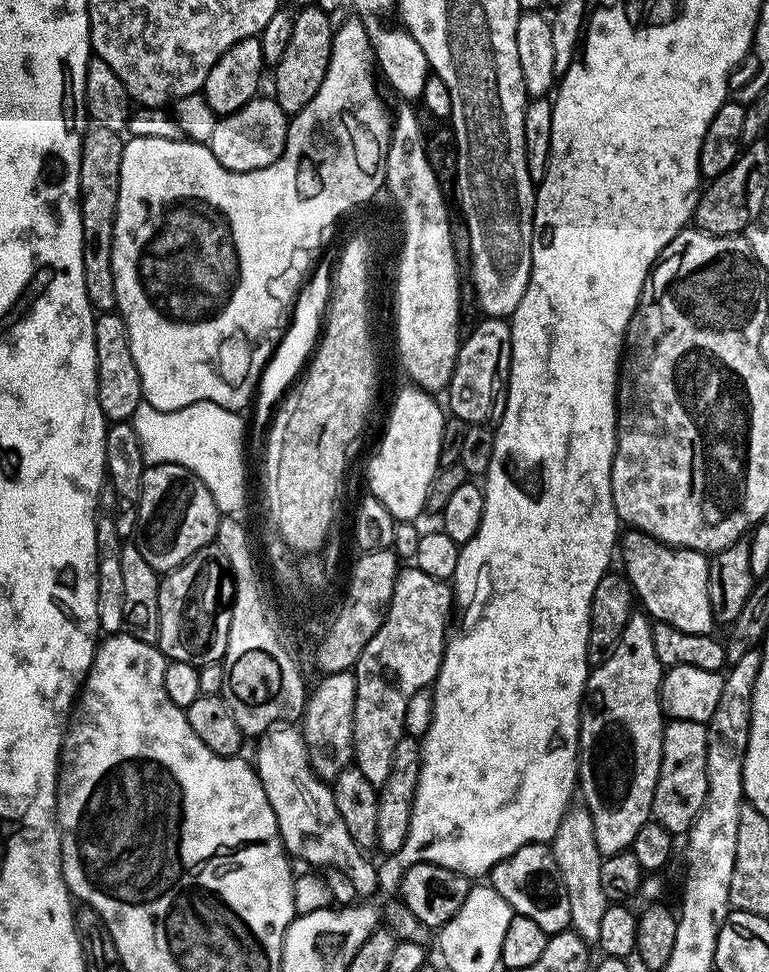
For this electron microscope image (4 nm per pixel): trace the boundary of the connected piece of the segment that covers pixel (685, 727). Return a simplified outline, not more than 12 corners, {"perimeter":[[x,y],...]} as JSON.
{"perimeter":[[664,726],[652,816],[687,833],[708,793],[708,726]]}

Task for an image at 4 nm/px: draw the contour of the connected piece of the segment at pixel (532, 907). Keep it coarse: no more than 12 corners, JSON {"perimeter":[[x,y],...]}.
{"perimeter":[[547,843],[495,864],[490,886],[546,933],[572,923]]}

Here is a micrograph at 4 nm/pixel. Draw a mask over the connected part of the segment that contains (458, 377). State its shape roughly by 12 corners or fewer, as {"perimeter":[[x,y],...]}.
{"perimeter":[[512,326],[463,337],[446,389],[451,415],[495,426],[506,410]]}

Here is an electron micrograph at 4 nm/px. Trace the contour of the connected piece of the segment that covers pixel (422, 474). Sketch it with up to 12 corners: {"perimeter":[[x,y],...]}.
{"perimeter":[[397,394],[368,460],[367,491],[419,521],[441,469],[445,409]]}

